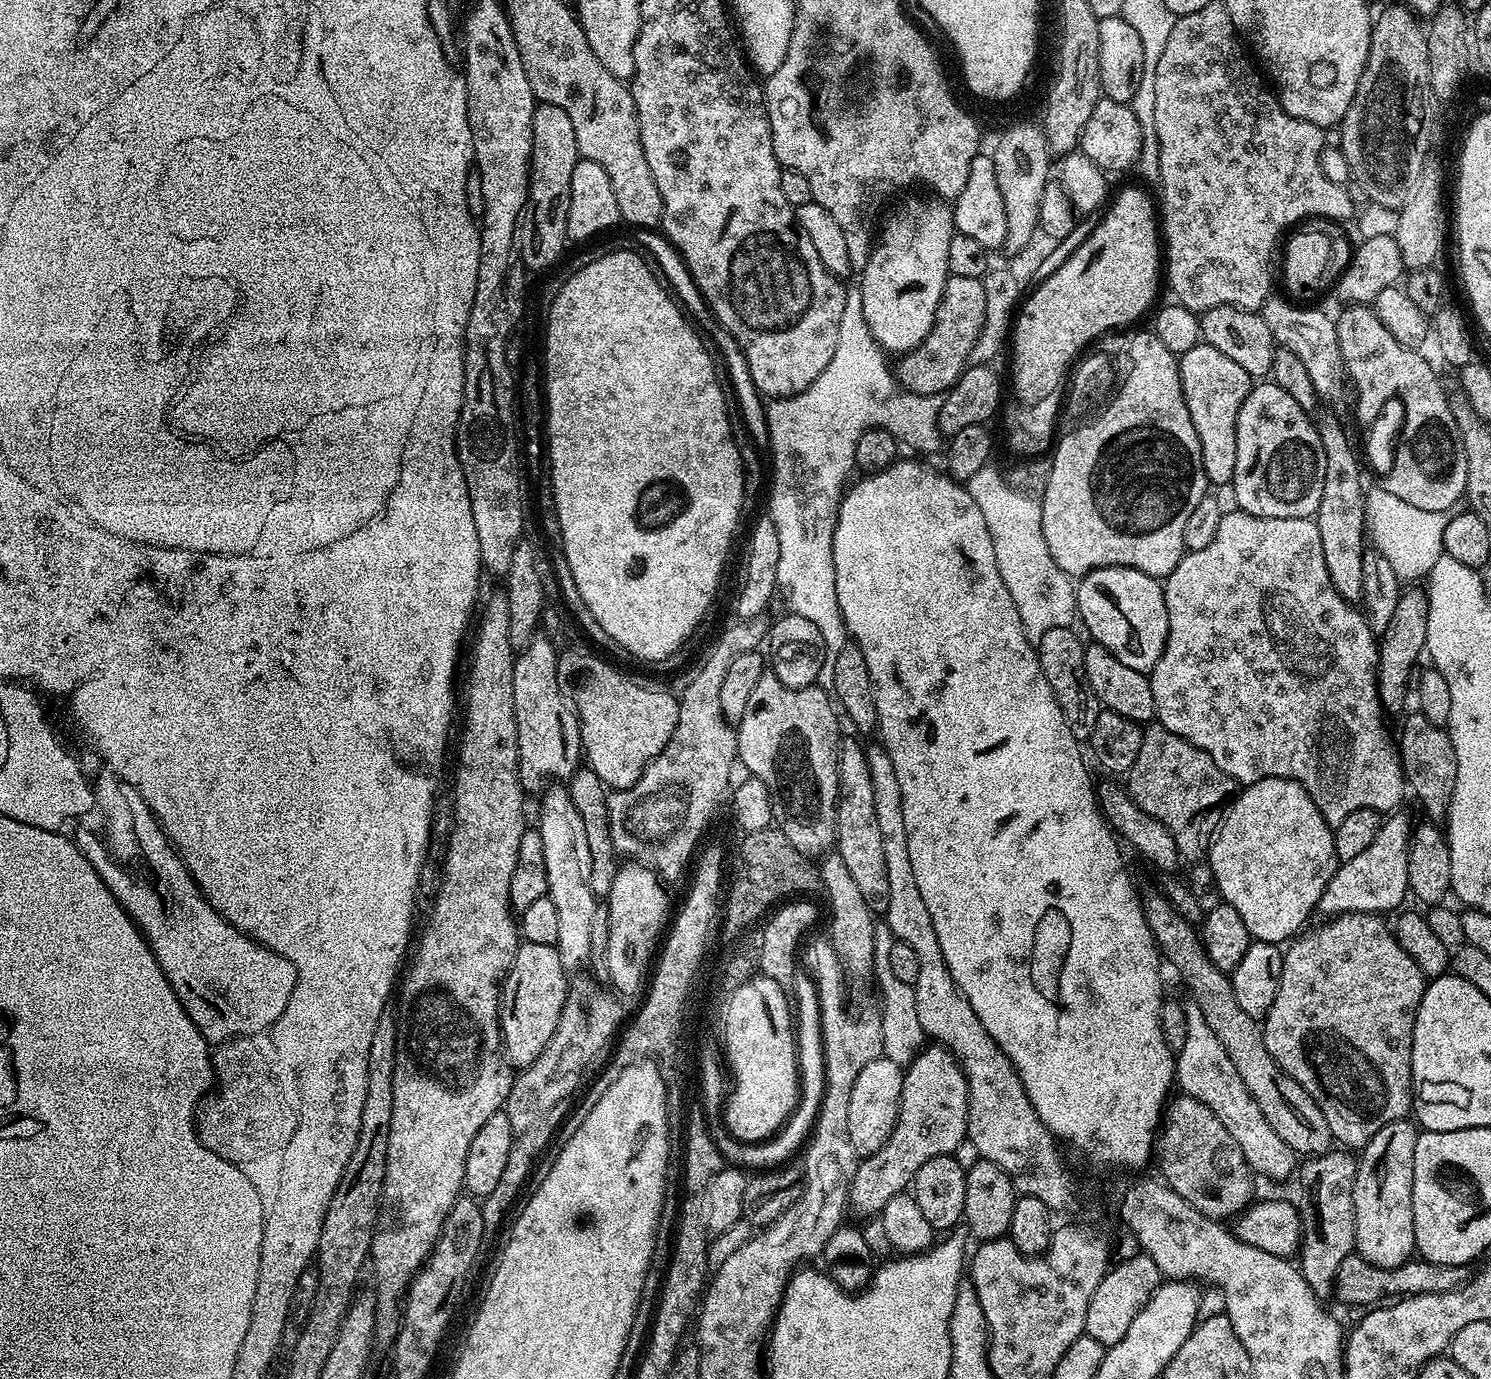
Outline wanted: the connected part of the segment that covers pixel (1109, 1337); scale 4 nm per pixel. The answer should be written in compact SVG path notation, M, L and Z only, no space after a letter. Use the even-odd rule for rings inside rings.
M1137 1254L1126 1257L1121 1264L1113 1263L1102 1282L1098 1282L1098 1290L1094 1290L1090 1306L1086 1306L1085 1333L1105 1346L1122 1342L1126 1330L1130 1330L1134 1318L1138 1318L1138 1314L1161 1283L1162 1277L1158 1266L1154 1266L1154 1258Z

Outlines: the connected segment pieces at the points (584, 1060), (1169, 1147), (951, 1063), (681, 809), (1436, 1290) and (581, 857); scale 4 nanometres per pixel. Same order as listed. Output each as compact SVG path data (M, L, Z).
M584 978L578 981L575 979L571 983L568 1000L564 1003L560 1021L554 1030L554 1038L550 1038L546 1050L542 1050L536 1061L523 1069L510 1086L508 1101L502 1110L510 1118L513 1133L519 1134L527 1128L535 1128L549 1115L548 1111L551 1108L558 1107L579 1086L588 1063L608 1043L611 1045L614 1037L621 1031L626 1020L624 1008L619 1004L621 1001L607 987L605 988L599 988L594 981Z
M1176 1094L1169 1099L1154 1137L1154 1164L1160 1167L1159 1175L1168 1187L1212 1220L1223 1221L1224 1216L1235 1218L1253 1203L1254 1173L1238 1142L1218 1122L1218 1114L1198 1102L1198 1098Z
M939 1042L929 1043L920 1049L916 1057L904 1068L902 1098L898 1106L898 1118L890 1138L877 1152L863 1157L856 1165L856 1173L848 1187L848 1202L851 1211L861 1212L861 1217L872 1218L894 1198L894 1194L905 1191L912 1180L930 1162L930 1158L951 1156L968 1135L968 1083L964 1077L961 1061L954 1058L949 1048Z
M757 618L732 622L717 638L712 653L704 660L704 665L693 674L692 681L684 688L684 693L679 693L678 726L674 726L670 742L666 742L663 750L649 762L634 786L617 788L607 793L609 836L617 857L631 858L635 863L648 865L665 882L676 880L683 874L692 851L693 856L697 851L696 843L699 842L700 835L707 830L708 823L720 804L720 795L729 791L728 779L732 776L732 767L737 767L738 757L733 725L722 714L722 678L726 678L726 670L730 670L730 662L734 662L738 654L757 651L765 643L770 627L769 621L765 620Z
M1353 1254L1342 1258L1342 1266L1336 1275L1334 1296L1344 1304L1376 1306L1393 1298L1407 1298L1418 1294L1446 1294L1468 1283L1470 1279L1468 1271L1467 1267L1458 1264L1435 1264L1423 1258L1410 1259L1402 1266L1383 1268L1366 1262L1366 1258L1358 1254Z
M556 787L552 793L549 791L543 797L545 800L540 810L538 831L542 838L542 854L546 857L547 897L552 900L558 912L558 936L554 947L564 967L575 970L583 960L585 963L590 957L590 929L594 922L594 910L598 907L598 897L588 881L591 858L582 817L571 801L569 789Z

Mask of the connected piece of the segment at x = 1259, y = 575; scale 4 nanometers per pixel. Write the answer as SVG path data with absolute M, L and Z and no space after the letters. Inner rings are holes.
M1239 510L1225 512L1221 515L1220 521L1218 522L1218 534L1214 534L1214 542L1210 542L1208 546L1202 546L1202 550L1194 550L1193 552L1185 551L1184 556L1178 562L1178 566L1174 566L1174 570L1163 581L1163 585L1164 597L1166 598L1168 637L1166 638L1166 646L1162 650L1158 662L1150 669L1150 675L1148 676L1150 690L1154 690L1154 706L1156 707L1155 719L1161 726L1166 730L1170 730L1170 734L1178 734L1178 738L1186 738L1186 742L1198 746L1198 750L1206 750L1206 754L1210 754L1210 758L1214 758L1214 766L1218 766L1218 770L1230 774L1230 778L1234 778L1237 785L1247 786L1254 782L1258 782L1262 778L1270 778L1271 776L1274 778L1297 780L1306 790L1306 794L1310 794L1310 798L1314 798L1314 806L1318 806L1322 818L1326 818L1326 822L1333 826L1340 824L1342 818L1354 814L1354 810L1373 808L1375 812L1381 814L1392 814L1403 805L1400 803L1404 800L1404 792L1406 793L1404 768L1401 764L1400 754L1397 745L1394 743L1393 737L1392 740L1388 737L1388 728L1384 725L1386 713L1380 706L1380 695L1378 694L1378 686L1376 685L1376 653L1378 651L1378 640L1370 630L1370 626L1368 625L1368 621L1363 611L1354 607L1349 601L1344 600L1342 594L1338 594L1338 590L1334 590L1334 582L1330 582L1330 570L1326 570L1326 557L1322 555L1322 538L1318 534L1318 526L1316 525L1315 519L1307 516L1303 516L1302 518L1258 518L1254 514L1246 514Z

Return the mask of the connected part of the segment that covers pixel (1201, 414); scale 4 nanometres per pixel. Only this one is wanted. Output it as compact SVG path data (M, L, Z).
M1203 342L1179 353L1178 363L1186 410L1190 410L1190 422L1194 422L1194 430L1198 430L1202 466L1208 475L1209 485L1231 484L1234 458L1238 458L1238 410L1242 410L1242 402L1246 402L1246 394L1252 388L1254 378L1246 374L1238 362L1233 362L1226 358L1226 354Z

